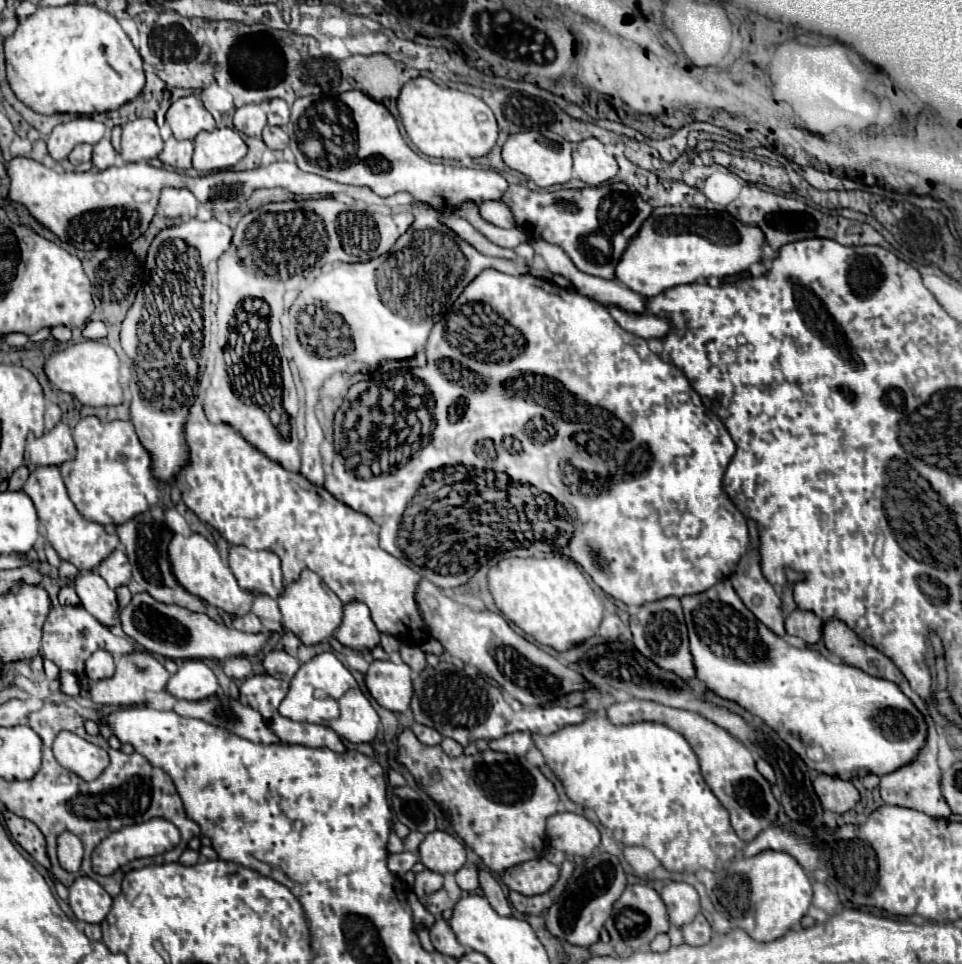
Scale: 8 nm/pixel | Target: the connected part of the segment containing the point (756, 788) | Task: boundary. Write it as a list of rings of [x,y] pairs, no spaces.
[[[628,699],[624,703],[614,703],[606,709],[606,713],[614,725],[654,721],[654,723],[668,725],[670,729],[682,733],[700,761],[704,781],[708,783],[712,793],[718,797],[718,801],[728,809],[730,823],[742,841],[752,841],[762,829],[776,823],[780,805],[772,797],[772,789],[770,789],[768,781],[756,771],[750,751],[738,739],[734,739],[726,729],[708,721],[700,713],[674,709],[674,707],[660,705],[656,701],[642,701],[642,699]]]

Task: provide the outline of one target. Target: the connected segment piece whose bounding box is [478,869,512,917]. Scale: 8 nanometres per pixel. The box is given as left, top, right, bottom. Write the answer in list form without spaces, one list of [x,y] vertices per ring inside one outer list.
[[[478,869],[478,879],[480,879],[480,887],[486,895],[486,899],[490,901],[490,905],[496,909],[496,913],[502,913],[504,917],[510,917],[512,915],[512,909],[510,909],[510,903],[502,891],[502,885],[500,881],[486,869]]]

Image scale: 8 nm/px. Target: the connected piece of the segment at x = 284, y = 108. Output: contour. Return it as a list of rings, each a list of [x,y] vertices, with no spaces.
[[[270,101],[268,105],[268,125],[278,125],[278,127],[284,127],[288,123],[288,117],[290,117],[290,107],[284,103],[284,101]]]

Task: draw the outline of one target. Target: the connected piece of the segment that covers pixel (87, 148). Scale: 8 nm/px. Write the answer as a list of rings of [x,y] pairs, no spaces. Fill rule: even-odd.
[[[80,143],[80,145],[76,145],[76,147],[72,149],[72,153],[68,155],[68,161],[70,161],[72,165],[80,165],[80,163],[90,161],[90,157],[92,157],[92,145]]]

